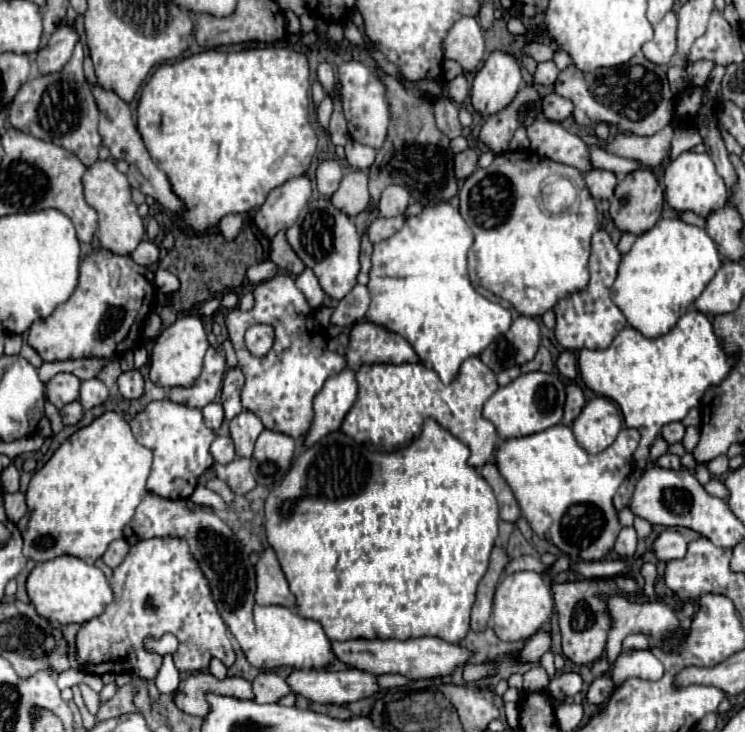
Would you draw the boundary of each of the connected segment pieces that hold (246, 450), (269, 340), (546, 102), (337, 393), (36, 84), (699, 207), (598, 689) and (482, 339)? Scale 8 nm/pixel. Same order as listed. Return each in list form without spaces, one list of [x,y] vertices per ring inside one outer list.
[[[240,412],[238,416],[232,418],[230,422],[230,436],[236,444],[236,456],[238,458],[252,458],[256,438],[264,430],[262,422],[258,416],[250,412]]]
[[[254,324],[246,332],[246,346],[250,354],[264,356],[272,350],[274,344],[274,328],[268,324]]]
[[[548,94],[542,100],[542,114],[552,120],[552,122],[562,122],[564,118],[568,118],[572,114],[572,102],[568,98],[562,98],[558,94]]]
[[[350,368],[326,380],[324,388],[314,398],[314,420],[304,440],[306,448],[312,448],[330,432],[340,430],[344,416],[356,400],[356,392],[358,386],[354,380],[354,372]]]
[[[82,42],[76,44],[72,58],[58,74],[48,74],[40,78],[28,80],[16,94],[14,102],[8,110],[8,120],[16,130],[62,146],[78,156],[78,160],[86,166],[98,160],[98,150],[102,146],[98,134],[98,108],[90,94],[86,76],[82,72]]]
[[[682,152],[676,160],[672,160],[664,172],[664,186],[666,186],[666,200],[676,212],[692,210],[698,216],[706,218],[708,214],[724,208],[728,202],[728,188],[724,184],[724,178],[716,172],[714,162],[706,152],[704,154]]]
[[[600,676],[596,678],[592,684],[590,684],[590,690],[588,690],[588,704],[594,704],[594,706],[602,706],[608,702],[610,694],[614,690],[614,682],[608,678],[608,676]]]
[[[442,202],[424,208],[418,216],[410,216],[406,220],[406,226],[402,226],[402,230],[374,244],[374,252],[372,252],[372,270],[370,270],[372,276],[368,282],[372,302],[370,302],[370,310],[366,312],[366,320],[406,338],[414,346],[416,354],[422,358],[422,364],[430,366],[446,384],[450,384],[456,378],[458,368],[466,358],[480,356],[482,350],[498,334],[504,334],[512,322],[512,314],[508,308],[480,296],[468,280],[466,254],[472,246],[472,240],[474,236],[470,234],[470,228],[462,220],[458,208],[454,208],[448,202]]]

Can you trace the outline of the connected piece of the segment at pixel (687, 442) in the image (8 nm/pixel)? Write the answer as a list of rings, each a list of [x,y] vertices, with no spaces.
[[[688,426],[688,428],[686,428],[686,436],[684,436],[684,440],[682,440],[682,444],[684,444],[686,452],[692,452],[692,450],[694,450],[694,446],[698,444],[698,438],[700,438],[700,434],[698,434],[698,428],[694,428],[694,426]]]

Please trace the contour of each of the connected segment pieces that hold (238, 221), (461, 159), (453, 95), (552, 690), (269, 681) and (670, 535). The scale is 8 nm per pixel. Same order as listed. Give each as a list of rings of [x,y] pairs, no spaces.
[[[232,214],[232,216],[226,216],[226,218],[222,218],[220,220],[220,224],[218,224],[218,230],[222,232],[222,236],[224,238],[234,238],[238,232],[240,232],[240,228],[242,228],[242,216],[240,214]]]
[[[470,148],[456,154],[454,156],[454,176],[460,178],[460,180],[468,178],[476,170],[476,162],[478,162],[478,154]]]
[[[458,74],[452,82],[450,82],[450,86],[448,86],[448,98],[450,100],[454,100],[456,104],[462,104],[466,98],[468,98],[468,82],[466,82],[466,78],[462,76],[462,74]]]
[[[564,672],[564,674],[558,674],[552,678],[552,682],[548,684],[546,692],[556,698],[556,700],[566,700],[566,698],[572,698],[574,694],[578,694],[582,690],[582,678],[574,672]]]
[[[262,672],[254,678],[252,682],[252,690],[254,690],[254,700],[258,704],[272,704],[272,702],[278,702],[282,696],[290,694],[290,686],[284,678],[280,678],[278,674],[274,672]]]
[[[666,530],[660,534],[660,538],[654,542],[654,552],[658,556],[658,560],[680,560],[686,556],[688,550],[688,542],[686,538],[676,532],[676,530]]]

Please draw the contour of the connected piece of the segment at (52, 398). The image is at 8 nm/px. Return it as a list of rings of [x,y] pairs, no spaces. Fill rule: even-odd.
[[[60,372],[46,382],[44,396],[60,410],[66,404],[78,400],[78,390],[80,390],[80,380],[74,374]]]

